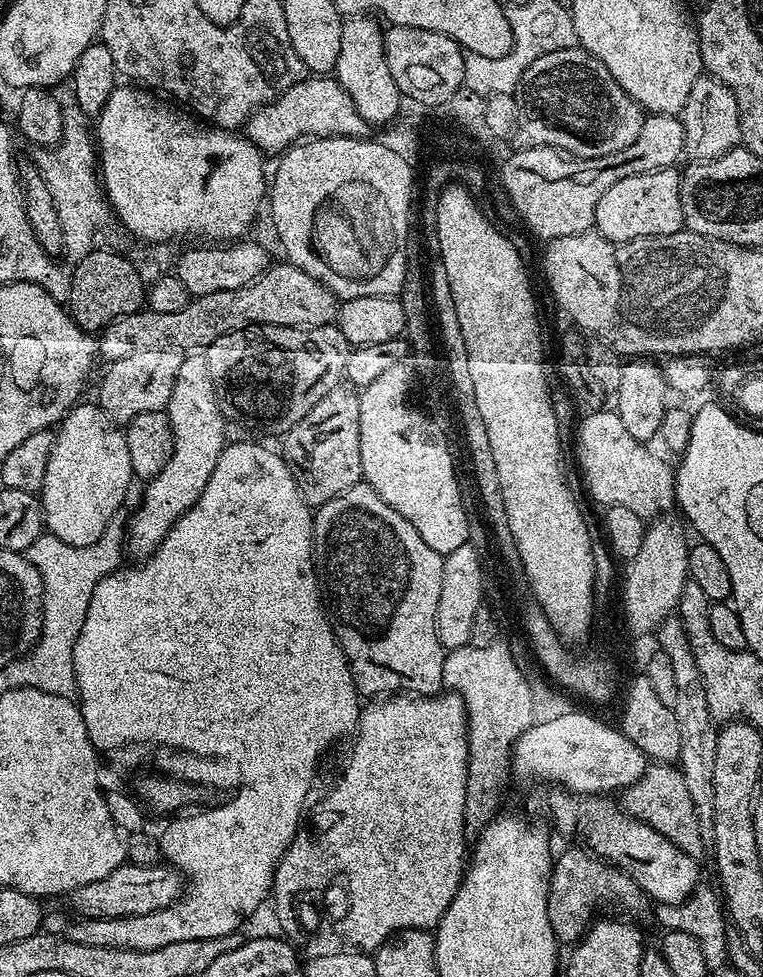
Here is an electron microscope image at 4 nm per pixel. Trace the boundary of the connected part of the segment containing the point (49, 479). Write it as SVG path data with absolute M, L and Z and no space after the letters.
M96 402L77 404L60 421L52 437L50 462L46 462L46 478L38 493L40 509L44 511L44 526L51 535L70 546L90 546L102 538L106 526L121 511L120 507L128 496L128 487L134 481L130 446L126 446L124 433L125 429L115 424Z

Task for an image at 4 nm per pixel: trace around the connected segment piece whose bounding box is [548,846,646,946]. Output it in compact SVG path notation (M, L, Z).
M587 847L568 848L555 857L552 880L548 883L548 917L557 941L561 945L575 946L584 939L585 932L597 919L600 904L617 908L617 913L640 912L646 905L644 891L625 872L614 864L592 855Z

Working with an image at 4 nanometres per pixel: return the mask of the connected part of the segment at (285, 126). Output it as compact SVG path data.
M320 74L313 75L311 78L301 78L297 84L286 89L277 100L271 100L268 104L262 105L257 112L253 112L248 117L246 121L247 128L246 139L264 154L269 154L268 152L283 154L292 145L301 143L305 138L319 138L322 136L359 136L364 138L370 132L370 125L362 118L362 114L358 114L350 94L346 94L344 87L336 79L325 78Z

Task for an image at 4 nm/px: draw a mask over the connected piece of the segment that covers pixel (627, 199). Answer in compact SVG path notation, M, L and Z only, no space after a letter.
M675 167L659 168L646 174L634 174L614 182L602 199L596 211L595 231L615 244L625 244L634 238L650 238L674 234L684 228L682 194L680 193L680 172Z

